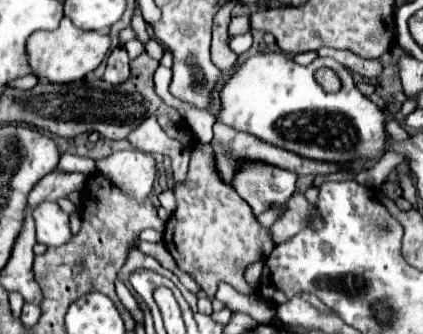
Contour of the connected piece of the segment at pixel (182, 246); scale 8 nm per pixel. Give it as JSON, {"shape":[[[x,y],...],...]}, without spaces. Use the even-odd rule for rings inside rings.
{"shape":[[[196,144],[192,148],[188,176],[182,184],[174,186],[174,194],[178,208],[168,220],[166,230],[170,234],[170,242],[164,244],[176,264],[200,284],[210,300],[214,298],[220,282],[228,282],[238,292],[250,294],[252,290],[244,280],[244,272],[250,264],[268,258],[274,244],[268,230],[256,222],[252,208],[248,208],[248,204],[236,196],[236,190],[222,180],[210,144]]]}

